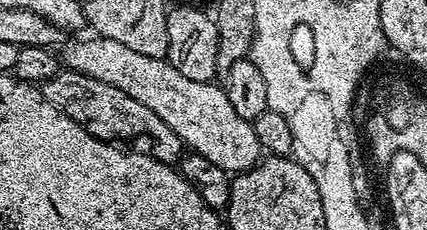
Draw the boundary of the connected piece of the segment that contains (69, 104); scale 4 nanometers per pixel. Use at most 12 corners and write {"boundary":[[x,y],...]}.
{"boundary":[[69,68],[43,97],[96,139],[176,164],[181,138],[123,89]]}

